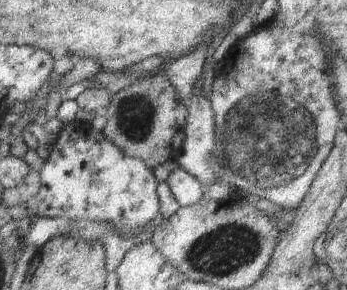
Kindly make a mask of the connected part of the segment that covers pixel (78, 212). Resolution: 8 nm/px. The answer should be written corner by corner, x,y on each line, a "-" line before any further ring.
78,120
63,126
41,172
41,193
32,203
39,216
107,221
114,223
124,236
146,239
151,235
153,228
150,223
159,215
160,207
160,199
156,193
158,178
147,163
124,154
121,148
103,134
103,130
97,130
90,123

